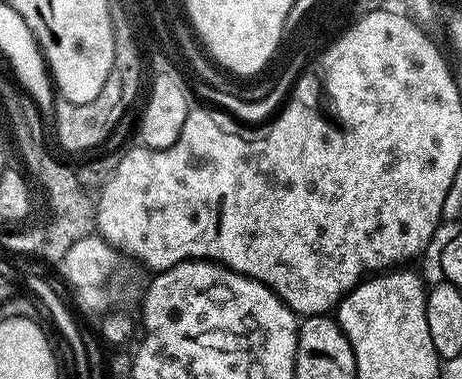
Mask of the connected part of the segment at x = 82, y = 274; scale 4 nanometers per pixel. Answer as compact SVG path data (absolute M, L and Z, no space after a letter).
M82 237L64 251L57 265L68 287L75 292L75 301L83 313L92 313L99 319L112 313L138 310L142 306L149 284L148 270L103 237Z

